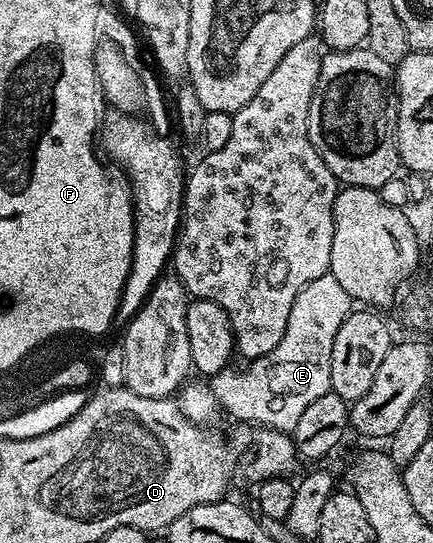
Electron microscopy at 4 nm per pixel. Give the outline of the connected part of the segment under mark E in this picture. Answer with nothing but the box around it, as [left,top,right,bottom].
[209,272,351,433]

